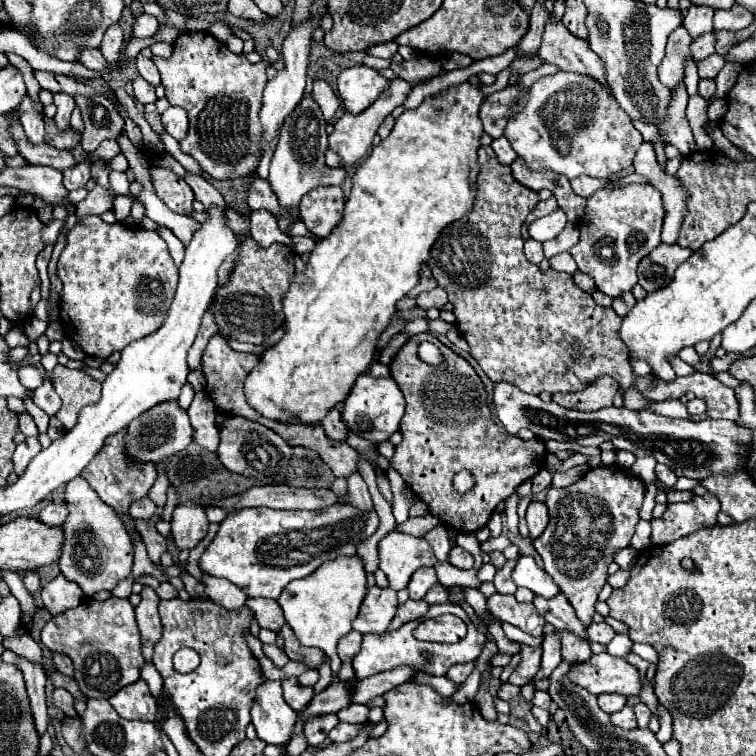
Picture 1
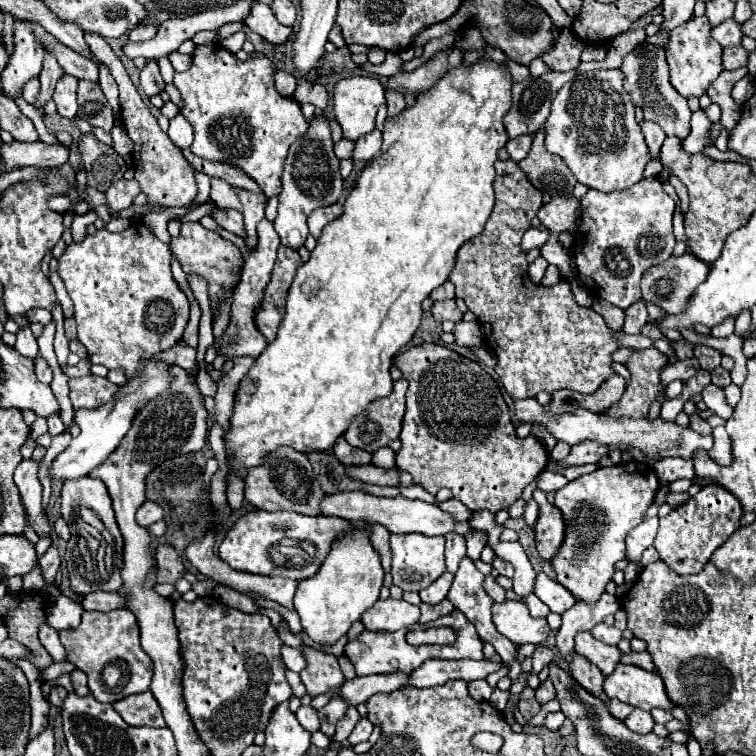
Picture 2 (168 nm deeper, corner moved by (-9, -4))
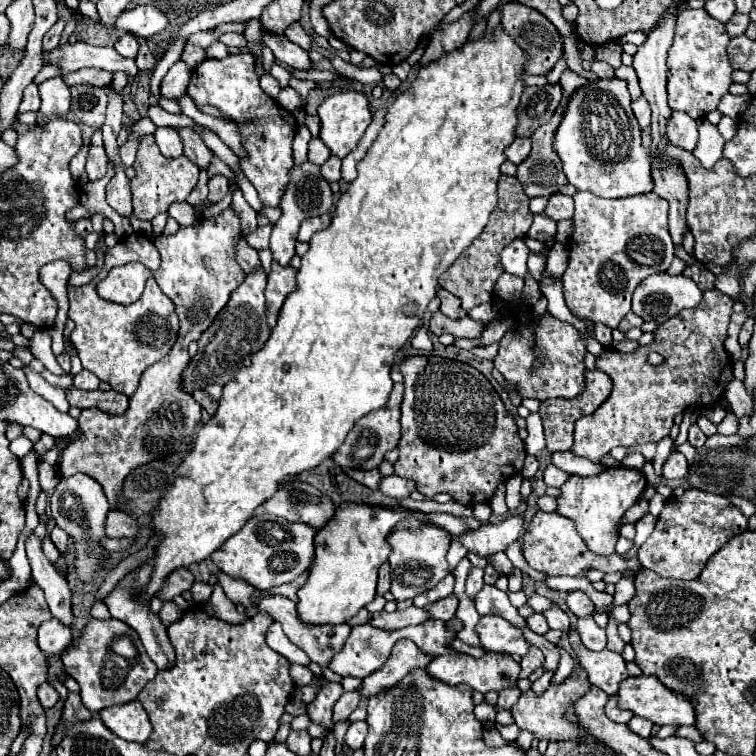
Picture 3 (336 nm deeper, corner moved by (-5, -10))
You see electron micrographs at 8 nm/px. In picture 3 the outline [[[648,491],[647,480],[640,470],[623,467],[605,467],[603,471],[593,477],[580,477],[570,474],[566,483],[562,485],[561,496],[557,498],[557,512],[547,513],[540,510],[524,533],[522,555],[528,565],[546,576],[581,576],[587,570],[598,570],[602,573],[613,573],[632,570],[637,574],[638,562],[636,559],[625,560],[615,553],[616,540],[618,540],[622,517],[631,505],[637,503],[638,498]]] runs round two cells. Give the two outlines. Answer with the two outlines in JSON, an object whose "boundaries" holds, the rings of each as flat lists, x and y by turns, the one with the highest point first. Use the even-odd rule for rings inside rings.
{"boundaries":[[[605,467,603,471,593,477,580,477,570,474,566,483,562,485,561,496,557,498,557,513,573,519,578,534,586,542,586,546,600,556,615,553,622,517,631,505,637,503,638,498,648,491,647,480,640,470,623,467]],[[540,510,526,529,523,536,524,547,522,555,528,565,536,571,542,572,546,576,581,576,587,570,598,570,602,573,613,573,632,570,637,574,638,562,636,559,625,560,616,553,608,556,600,556,586,546,582,540,573,519,564,517,557,512,547,513]]]}

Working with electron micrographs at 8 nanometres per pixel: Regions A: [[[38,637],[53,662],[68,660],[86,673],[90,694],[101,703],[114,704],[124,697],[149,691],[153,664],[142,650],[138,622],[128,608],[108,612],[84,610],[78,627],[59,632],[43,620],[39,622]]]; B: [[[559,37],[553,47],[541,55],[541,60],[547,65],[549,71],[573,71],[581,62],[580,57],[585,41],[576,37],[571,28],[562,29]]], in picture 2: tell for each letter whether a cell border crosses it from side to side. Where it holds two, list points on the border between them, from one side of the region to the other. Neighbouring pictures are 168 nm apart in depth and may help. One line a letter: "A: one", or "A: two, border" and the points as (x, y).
A: two, border (59, 632), (58, 638), (64, 648), (67, 659)
B: one

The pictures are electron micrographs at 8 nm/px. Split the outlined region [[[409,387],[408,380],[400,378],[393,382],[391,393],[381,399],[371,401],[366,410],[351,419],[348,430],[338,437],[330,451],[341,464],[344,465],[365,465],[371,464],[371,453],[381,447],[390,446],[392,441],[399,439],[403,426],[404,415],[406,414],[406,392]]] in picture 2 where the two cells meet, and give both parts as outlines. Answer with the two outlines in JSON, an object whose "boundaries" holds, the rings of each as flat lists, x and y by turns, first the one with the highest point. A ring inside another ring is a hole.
{"boundaries":[[[400,378,393,382,391,393,381,399,371,401,366,410,351,419,348,430,345,431,346,440,350,445,359,447,374,453,375,450,381,447,390,446,392,441,399,439,399,435,403,426,404,415,406,414,406,392,409,387,408,380]],[[345,434,338,437,338,440,334,442,333,449,330,451,341,464,344,465,365,465,371,464,371,454,366,450,359,447,350,445,346,440]]]}

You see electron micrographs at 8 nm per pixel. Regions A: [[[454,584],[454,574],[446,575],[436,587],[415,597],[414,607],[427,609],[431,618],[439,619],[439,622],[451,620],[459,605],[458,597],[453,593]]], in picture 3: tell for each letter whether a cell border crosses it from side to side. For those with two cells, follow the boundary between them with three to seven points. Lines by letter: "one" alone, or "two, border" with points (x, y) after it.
A: two, border (452, 593), (434, 602), (430, 602), (424, 607)

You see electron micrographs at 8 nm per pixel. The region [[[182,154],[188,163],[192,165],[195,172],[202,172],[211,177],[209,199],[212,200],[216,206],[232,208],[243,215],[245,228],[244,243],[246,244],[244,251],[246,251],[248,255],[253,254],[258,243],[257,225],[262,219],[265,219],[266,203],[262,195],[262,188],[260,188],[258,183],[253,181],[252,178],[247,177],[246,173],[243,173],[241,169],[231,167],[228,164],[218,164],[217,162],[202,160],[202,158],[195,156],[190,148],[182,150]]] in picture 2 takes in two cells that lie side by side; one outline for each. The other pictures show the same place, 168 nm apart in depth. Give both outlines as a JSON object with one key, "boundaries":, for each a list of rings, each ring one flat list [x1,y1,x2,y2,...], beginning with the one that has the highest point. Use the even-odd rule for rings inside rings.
{"boundaries":[[[190,148,182,150,182,154,187,159,188,163,192,165,195,172,205,173,207,176,219,177,232,185,232,187,243,189,255,195,262,195,262,188,259,187,256,181,247,177,246,173,243,173,241,169,231,167,228,164,218,164,217,162,210,162,208,160,202,160,202,158,195,156,191,152]],[[219,177,211,178,209,199,216,206,232,208,243,215,245,228,244,251,253,254,257,247,257,225,265,219,265,199,263,195,255,195,243,189,232,187]]]}

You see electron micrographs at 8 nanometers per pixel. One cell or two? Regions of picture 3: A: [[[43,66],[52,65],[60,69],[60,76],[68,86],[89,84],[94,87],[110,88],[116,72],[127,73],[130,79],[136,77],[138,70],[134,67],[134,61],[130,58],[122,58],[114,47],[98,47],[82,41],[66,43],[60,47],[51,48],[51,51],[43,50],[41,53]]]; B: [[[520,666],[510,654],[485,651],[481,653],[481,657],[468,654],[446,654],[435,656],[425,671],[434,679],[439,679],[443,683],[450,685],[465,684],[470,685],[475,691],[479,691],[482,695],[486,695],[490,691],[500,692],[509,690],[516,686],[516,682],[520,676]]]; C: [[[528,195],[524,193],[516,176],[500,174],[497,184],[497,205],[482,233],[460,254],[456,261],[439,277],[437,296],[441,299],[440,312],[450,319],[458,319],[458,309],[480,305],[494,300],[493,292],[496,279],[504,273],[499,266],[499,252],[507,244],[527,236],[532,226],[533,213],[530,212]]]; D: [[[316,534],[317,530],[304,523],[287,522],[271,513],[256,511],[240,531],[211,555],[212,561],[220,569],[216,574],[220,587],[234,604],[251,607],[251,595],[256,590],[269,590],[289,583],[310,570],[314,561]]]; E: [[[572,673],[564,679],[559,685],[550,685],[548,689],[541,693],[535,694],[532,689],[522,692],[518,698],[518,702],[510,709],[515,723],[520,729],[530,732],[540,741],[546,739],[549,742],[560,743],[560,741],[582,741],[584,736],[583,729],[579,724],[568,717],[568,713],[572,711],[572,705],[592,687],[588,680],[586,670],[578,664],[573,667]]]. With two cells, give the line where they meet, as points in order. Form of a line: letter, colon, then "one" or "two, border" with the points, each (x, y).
A: two, border (114, 73), (102, 68), (89, 66), (73, 70), (62, 76)
B: one
C: two, border (439, 287), (446, 288), (453, 293), (460, 300), (461, 304)
D: two, border (220, 572), (234, 578), (240, 578), (257, 589)
E: one

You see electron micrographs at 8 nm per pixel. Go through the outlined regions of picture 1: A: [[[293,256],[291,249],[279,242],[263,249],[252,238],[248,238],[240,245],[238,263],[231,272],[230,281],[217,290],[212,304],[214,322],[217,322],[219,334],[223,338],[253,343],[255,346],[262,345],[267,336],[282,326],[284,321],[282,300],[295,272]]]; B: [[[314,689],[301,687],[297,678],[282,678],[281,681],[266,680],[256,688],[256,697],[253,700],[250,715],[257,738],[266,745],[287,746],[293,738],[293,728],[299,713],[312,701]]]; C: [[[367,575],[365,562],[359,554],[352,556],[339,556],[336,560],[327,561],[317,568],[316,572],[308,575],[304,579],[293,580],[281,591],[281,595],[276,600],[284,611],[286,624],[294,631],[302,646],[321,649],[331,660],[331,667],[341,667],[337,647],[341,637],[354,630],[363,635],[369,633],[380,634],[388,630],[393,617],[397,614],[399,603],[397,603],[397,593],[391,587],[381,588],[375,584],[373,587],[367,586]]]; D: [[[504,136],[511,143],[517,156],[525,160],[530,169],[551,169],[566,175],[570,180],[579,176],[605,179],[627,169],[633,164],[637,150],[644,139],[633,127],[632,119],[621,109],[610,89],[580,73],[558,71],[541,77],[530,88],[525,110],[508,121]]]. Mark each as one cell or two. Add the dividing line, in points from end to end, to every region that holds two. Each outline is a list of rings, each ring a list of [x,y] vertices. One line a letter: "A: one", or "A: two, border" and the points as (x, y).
A: one
B: two, border (281, 681), (281, 691), (285, 702), (298, 713)
C: two, border (368, 587), (364, 598), (360, 602), (359, 610), (352, 621), (352, 629)
D: one

